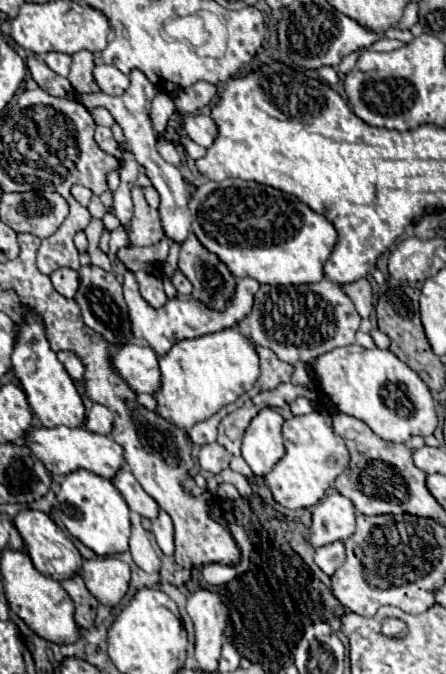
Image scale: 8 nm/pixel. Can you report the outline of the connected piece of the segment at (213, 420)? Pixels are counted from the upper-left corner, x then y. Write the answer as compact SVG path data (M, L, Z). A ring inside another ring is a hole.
M213 414L209 420L203 420L203 422L197 422L189 432L189 440L197 446L203 446L203 444L209 444L209 442L215 442L217 438L217 426L221 422L223 414Z

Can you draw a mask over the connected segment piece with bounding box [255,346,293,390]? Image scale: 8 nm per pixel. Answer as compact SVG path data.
M255 346L257 354L259 354L259 380L257 382L269 382L269 390L277 388L281 382L289 382L293 366L287 362L281 362L277 358L277 354L273 354L273 350L263 348L263 346Z

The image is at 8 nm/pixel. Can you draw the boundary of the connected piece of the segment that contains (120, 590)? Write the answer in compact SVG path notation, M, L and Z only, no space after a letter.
M105 556L85 560L81 574L87 590L103 604L117 604L129 588L129 566L119 558Z

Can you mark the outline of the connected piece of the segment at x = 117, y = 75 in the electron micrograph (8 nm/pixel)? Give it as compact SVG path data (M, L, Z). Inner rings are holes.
M95 66L93 78L99 84L99 88L105 94L111 94L111 96L123 94L127 90L127 86L129 86L129 76L125 76L115 66Z

